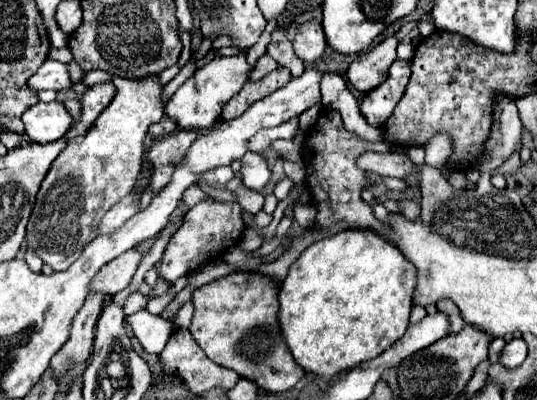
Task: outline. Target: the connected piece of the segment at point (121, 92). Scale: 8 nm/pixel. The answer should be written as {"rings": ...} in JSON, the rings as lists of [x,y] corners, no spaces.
{"rings":[[[148,74],[140,80],[112,76],[116,96],[96,118],[92,128],[70,140],[60,158],[52,162],[52,170],[46,174],[36,206],[28,222],[28,246],[54,270],[66,270],[72,266],[84,246],[98,236],[104,214],[124,194],[132,192],[136,178],[142,170],[144,138],[148,126],[160,122],[164,116],[164,84],[158,74]]]}

